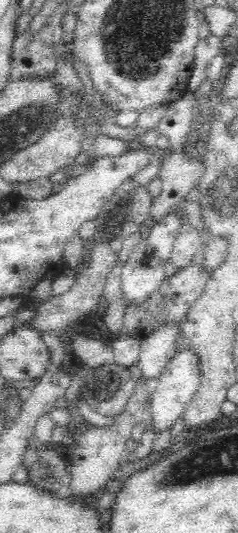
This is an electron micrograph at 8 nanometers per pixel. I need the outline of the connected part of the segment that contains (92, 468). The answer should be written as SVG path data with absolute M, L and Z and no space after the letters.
M140 379L135 384L134 392L130 397L128 406L112 427L89 426L82 436L76 436L74 445L69 449L70 455L70 481L65 498L85 505L97 492L100 492L106 482L112 478L113 472L120 466L127 453L127 444L131 440L131 429L147 415L147 403L149 402L151 387L146 380Z

